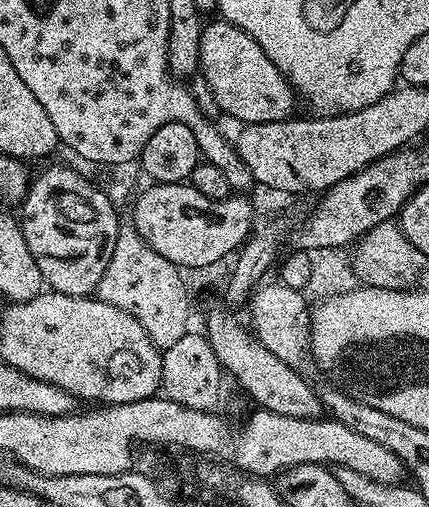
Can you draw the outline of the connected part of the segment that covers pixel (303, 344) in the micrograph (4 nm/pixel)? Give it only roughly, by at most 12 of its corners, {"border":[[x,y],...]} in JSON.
{"border":[[281,281],[252,292],[250,330],[278,361],[310,367],[310,303]]}

